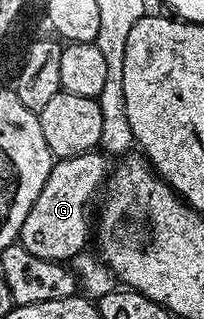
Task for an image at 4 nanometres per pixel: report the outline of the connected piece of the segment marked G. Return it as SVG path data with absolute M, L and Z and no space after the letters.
M89 152L73 158L61 158L53 165L46 184L42 184L42 192L38 192L38 200L34 200L30 212L26 212L26 220L22 220L18 242L26 248L26 252L40 256L42 260L63 263L83 252L94 230L94 218L88 215L88 209L96 198L96 189L105 185L110 174L110 162L107 160L103 153Z

